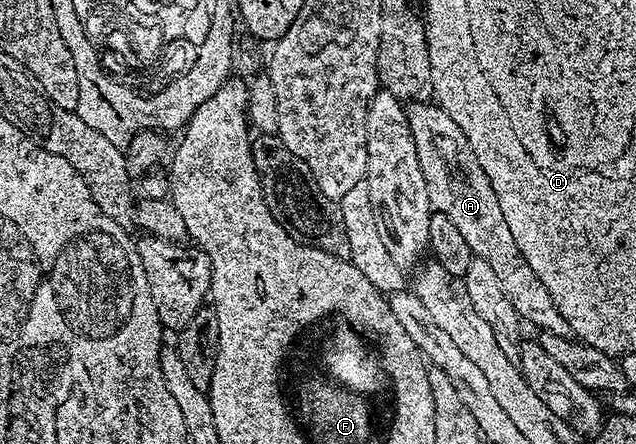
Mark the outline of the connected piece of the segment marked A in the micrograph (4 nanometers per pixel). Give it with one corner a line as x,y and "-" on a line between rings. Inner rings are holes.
429,101
410,102
405,113
432,210
443,213
443,217
448,217
459,228
459,234
471,245
475,259
491,265
500,288
507,293
507,301
515,305
515,313
522,321
538,327
541,333
568,336
567,321
559,313
555,301
551,301
551,293
547,293
543,281
535,277
535,269
531,269
523,253
519,253
519,245
515,245
515,237
511,237
511,229
507,229
503,209
499,209
499,197
495,197
495,189
491,189
487,173
483,173
479,161
475,161
475,153
471,153
471,145
467,145
467,137
463,137
459,125
451,121
442,107

